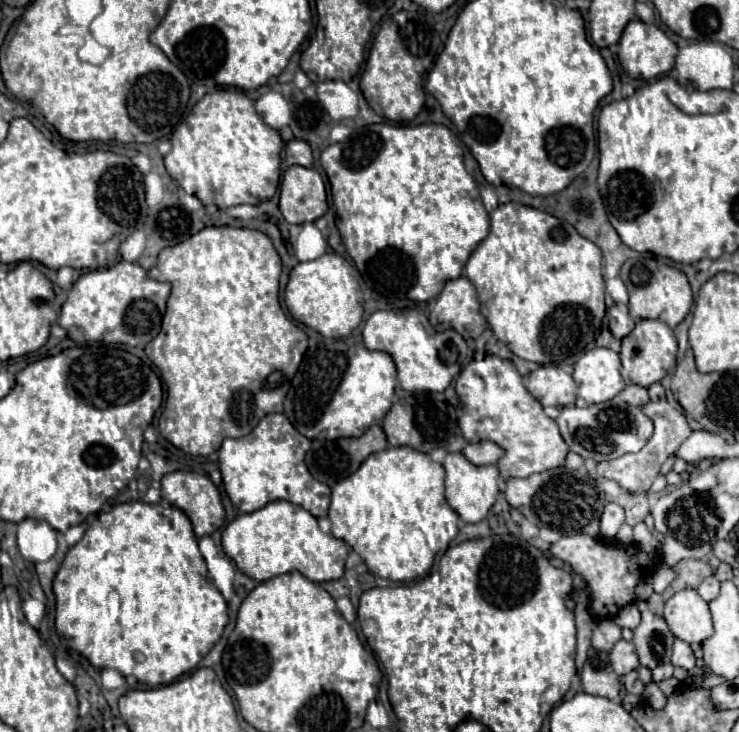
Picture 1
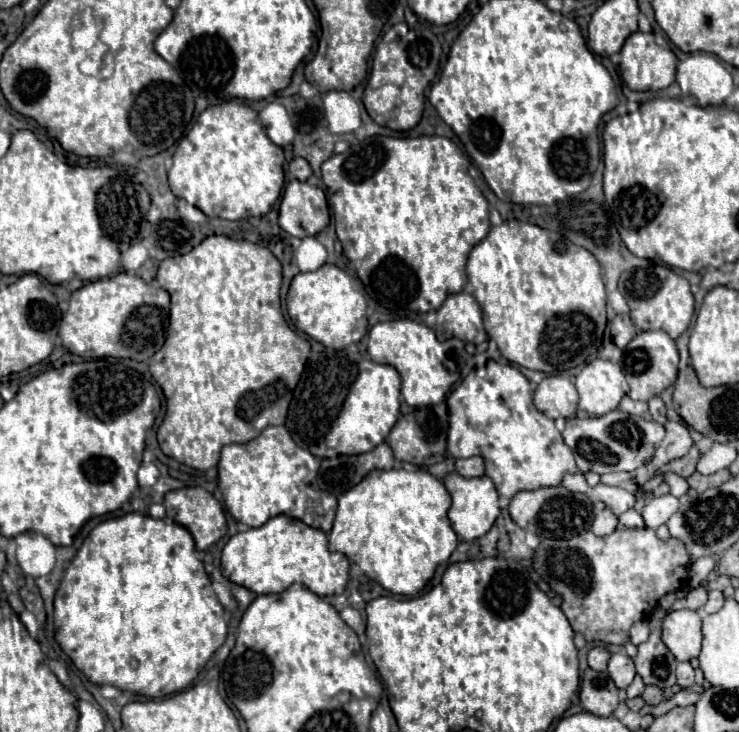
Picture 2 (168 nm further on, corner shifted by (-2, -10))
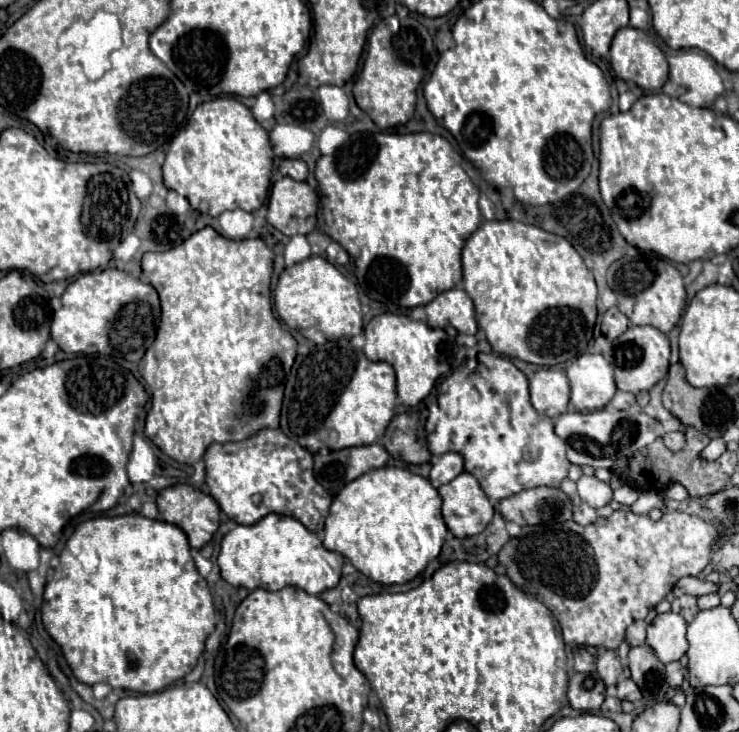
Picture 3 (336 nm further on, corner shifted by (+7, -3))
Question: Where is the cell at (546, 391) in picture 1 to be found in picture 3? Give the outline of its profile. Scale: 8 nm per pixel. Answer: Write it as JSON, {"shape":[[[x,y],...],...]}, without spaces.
{"shape":[[[539,369],[529,381],[529,389],[531,389],[531,403],[539,413],[547,417],[557,417],[567,411],[571,391],[565,371]]]}

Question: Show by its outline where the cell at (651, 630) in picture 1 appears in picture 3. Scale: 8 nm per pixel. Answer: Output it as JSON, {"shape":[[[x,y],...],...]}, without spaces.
{"shape":[[[647,645],[629,649],[629,669],[631,679],[639,685],[647,707],[665,699],[665,693],[669,689],[665,681],[665,665],[655,657],[655,653]]]}

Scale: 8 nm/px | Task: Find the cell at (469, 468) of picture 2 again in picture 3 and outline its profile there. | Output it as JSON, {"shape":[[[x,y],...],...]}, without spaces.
{"shape":[[[445,453],[431,463],[431,471],[427,475],[427,481],[439,489],[441,485],[453,481],[459,473],[463,473],[463,459],[457,453]]]}

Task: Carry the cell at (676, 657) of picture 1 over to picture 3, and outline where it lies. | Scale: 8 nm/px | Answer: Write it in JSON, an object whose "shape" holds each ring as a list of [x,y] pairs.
{"shape":[[[669,663],[667,665],[667,683],[671,687],[675,687],[675,689],[681,687],[681,683],[683,683],[683,669],[681,669],[679,663]]]}

